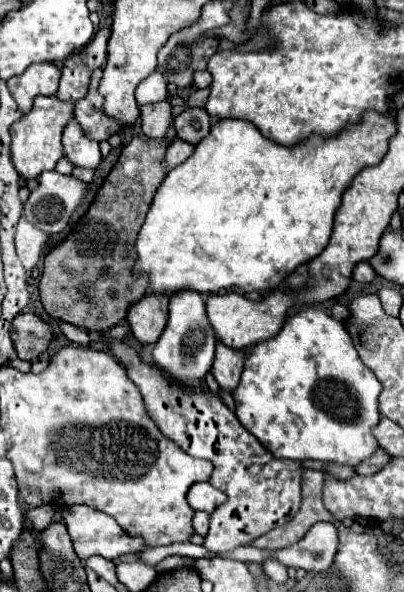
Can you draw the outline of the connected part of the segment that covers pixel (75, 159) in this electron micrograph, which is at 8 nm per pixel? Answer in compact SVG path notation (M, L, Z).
M72 119L68 127L64 129L62 135L62 145L64 145L64 155L74 167L84 167L84 169L96 169L100 165L100 147L96 141L88 139L82 131L82 127Z

